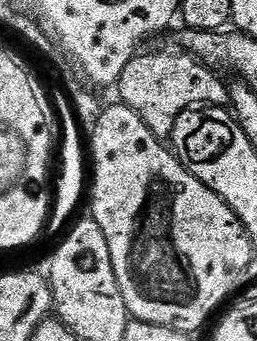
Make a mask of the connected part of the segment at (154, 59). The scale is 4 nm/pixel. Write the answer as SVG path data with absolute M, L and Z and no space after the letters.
M184 52L185 54L144 53L137 53L136 57L130 60L130 64L126 64L118 83L118 91L120 90L119 101L123 105L129 106L134 112L138 112L138 116L142 116L146 128L150 128L150 132L157 134L161 140L171 139L174 124L178 120L178 116L182 116L185 110L200 108L205 104L223 107L229 105L226 82L223 82L216 75L219 73L213 67L204 65L195 54L191 52Z

